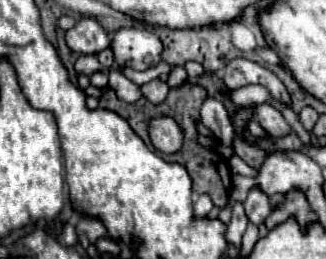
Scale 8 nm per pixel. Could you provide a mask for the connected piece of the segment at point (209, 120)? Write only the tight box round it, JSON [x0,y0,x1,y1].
[201,99,235,145]

